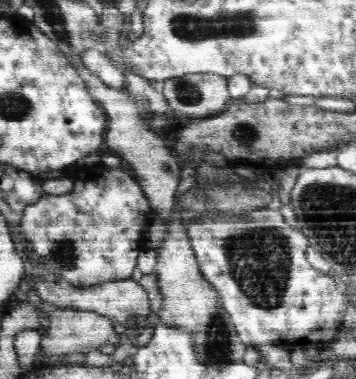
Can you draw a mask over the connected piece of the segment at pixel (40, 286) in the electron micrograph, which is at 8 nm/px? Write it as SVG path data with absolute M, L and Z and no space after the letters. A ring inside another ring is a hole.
M33 275L32 282L41 301L57 305L59 308L74 308L81 311L95 312L108 317L113 322L122 324L136 315L148 315L151 313L149 295L146 293L146 289L131 278L93 286L75 286L64 281L49 283L47 280Z

